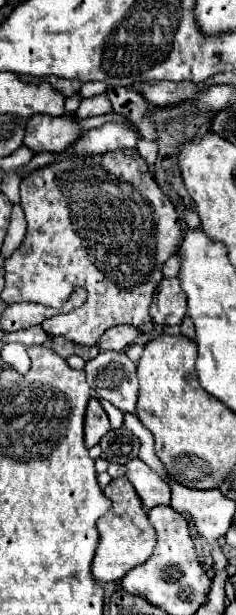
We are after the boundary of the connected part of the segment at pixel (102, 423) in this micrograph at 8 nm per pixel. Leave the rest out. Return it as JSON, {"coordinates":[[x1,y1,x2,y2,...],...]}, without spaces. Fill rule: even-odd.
{"coordinates":[[93,396,85,410,85,446,91,448,99,444,99,440,109,432,109,428,111,428,109,418,105,410,101,408,99,400]]}

